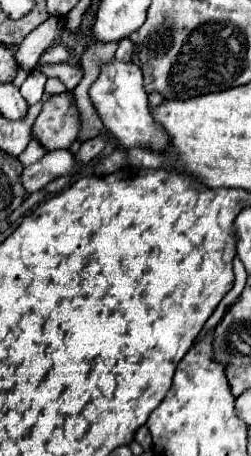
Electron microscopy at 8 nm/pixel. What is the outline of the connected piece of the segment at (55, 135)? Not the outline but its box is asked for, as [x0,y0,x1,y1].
[31,92,79,152]

